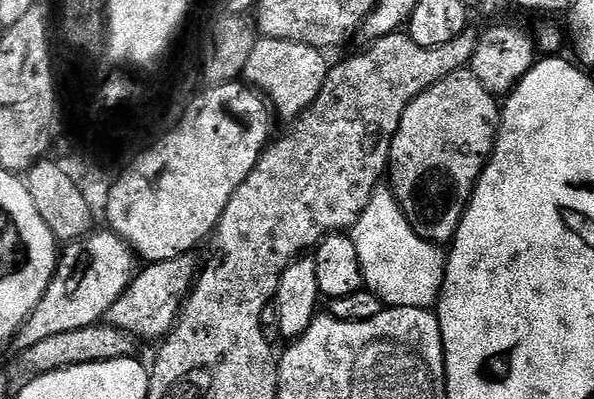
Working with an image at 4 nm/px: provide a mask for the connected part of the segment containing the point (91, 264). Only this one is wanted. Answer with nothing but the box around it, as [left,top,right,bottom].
[16,232,136,351]

